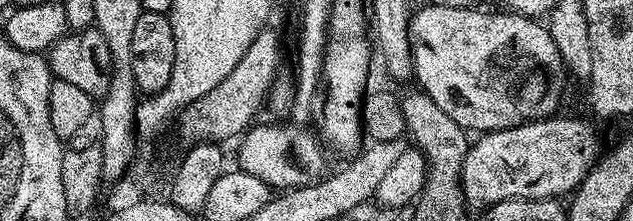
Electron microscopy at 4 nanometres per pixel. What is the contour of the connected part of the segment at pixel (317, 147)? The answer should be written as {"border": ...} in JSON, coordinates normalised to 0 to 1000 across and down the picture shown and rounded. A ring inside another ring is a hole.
{"border":[[[397,570],[374,647],[374,765],[404,796],[404,814],[417,814],[439,869],[501,824],[512,787],[509,765],[515,751],[517,683],[504,611],[494,584],[490,588],[477,570]]]}

